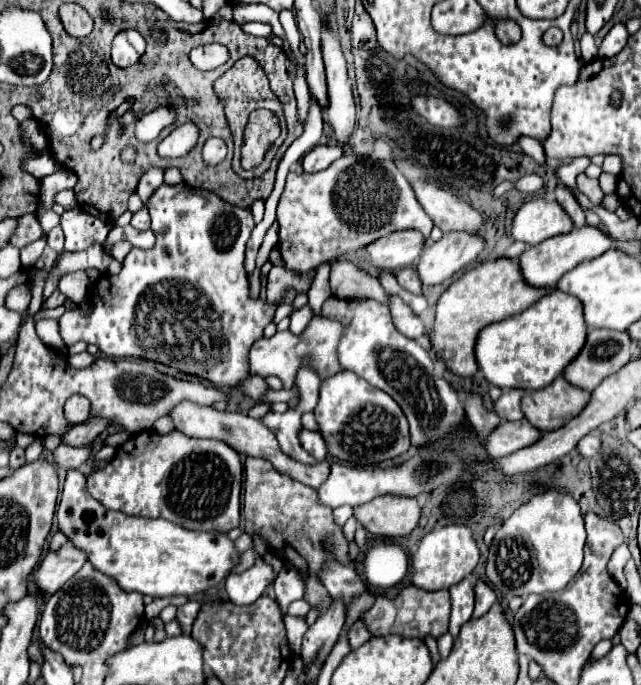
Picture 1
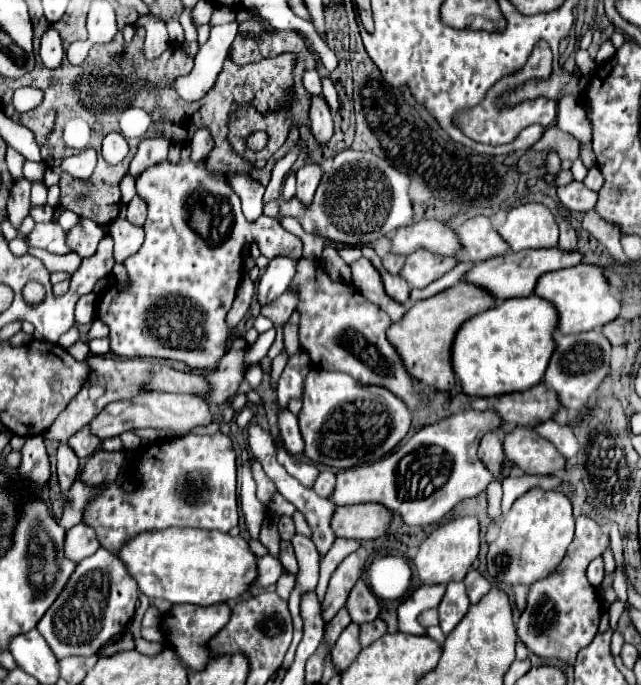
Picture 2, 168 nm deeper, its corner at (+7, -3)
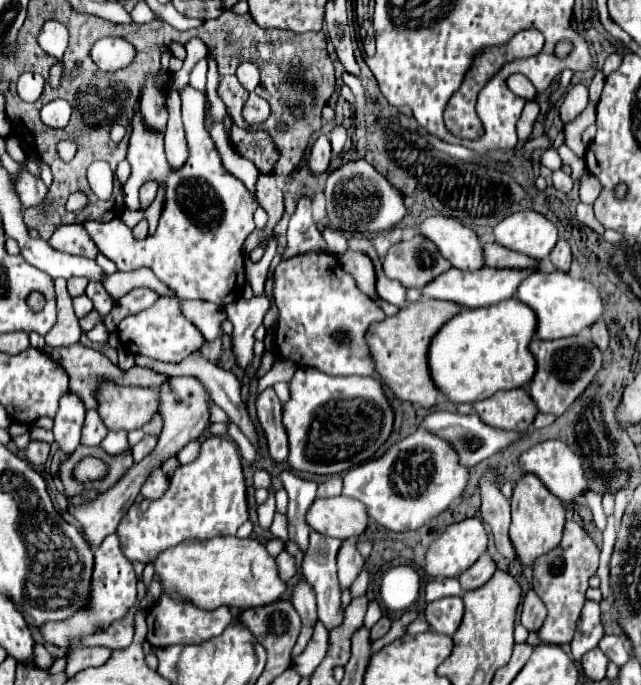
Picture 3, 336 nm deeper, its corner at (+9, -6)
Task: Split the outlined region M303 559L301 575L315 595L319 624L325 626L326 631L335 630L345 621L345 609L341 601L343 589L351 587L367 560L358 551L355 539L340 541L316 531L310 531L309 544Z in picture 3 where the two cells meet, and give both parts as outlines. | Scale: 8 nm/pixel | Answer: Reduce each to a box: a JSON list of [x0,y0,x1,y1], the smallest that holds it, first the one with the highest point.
[[301,531,345,631],[337,539,366,588]]

